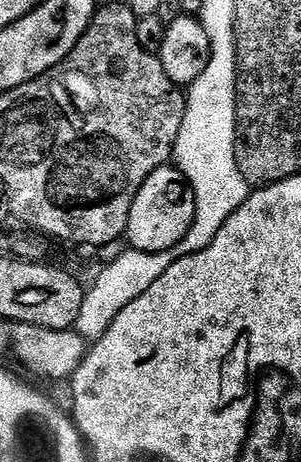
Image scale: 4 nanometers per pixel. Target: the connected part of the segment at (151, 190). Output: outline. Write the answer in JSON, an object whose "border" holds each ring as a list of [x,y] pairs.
{"border":[[[173,164],[161,165],[148,179],[138,186],[128,205],[128,212],[124,217],[124,237],[130,240],[129,248],[140,253],[159,253],[165,249],[172,249],[190,229],[192,220],[192,194],[186,184],[186,178]]]}

